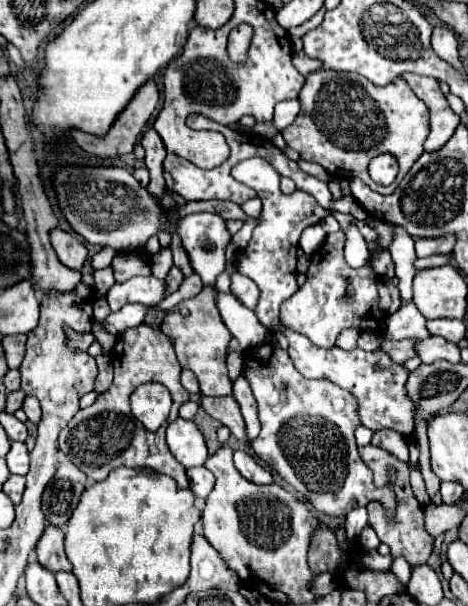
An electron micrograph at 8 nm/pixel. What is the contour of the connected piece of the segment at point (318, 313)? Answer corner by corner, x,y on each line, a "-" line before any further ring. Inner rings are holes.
338,230
334,234
328,234
324,244
312,254
310,268
306,274
308,278
306,278
304,286
292,298
288,298
280,308
282,324
292,328
298,334
304,334
306,338
310,338
312,344
316,344
320,348
332,348
336,344
338,334
346,328
356,328
360,332
382,332
382,320
380,320
378,312
384,312
384,310
380,310
380,306
378,306
380,298
378,298
378,288
376,288
380,282
380,276
372,268
372,257
370,256
369,261
362,268
356,270
344,262
342,248
344,248
344,232

